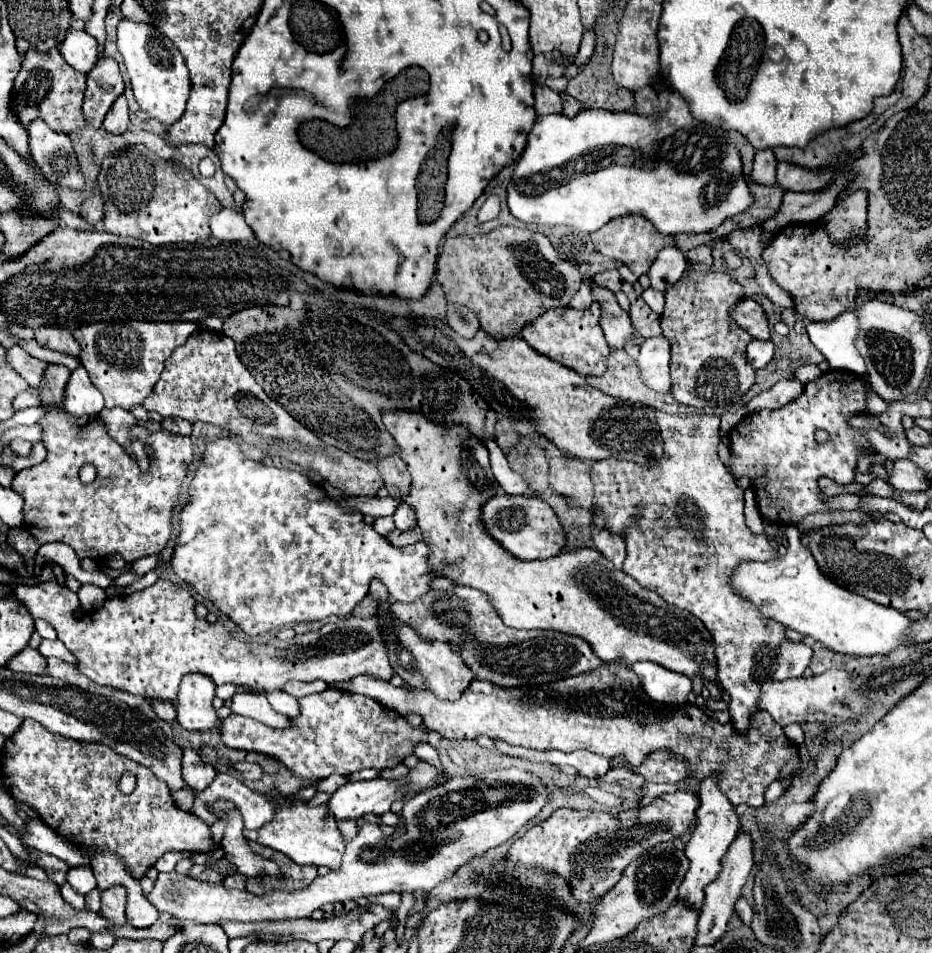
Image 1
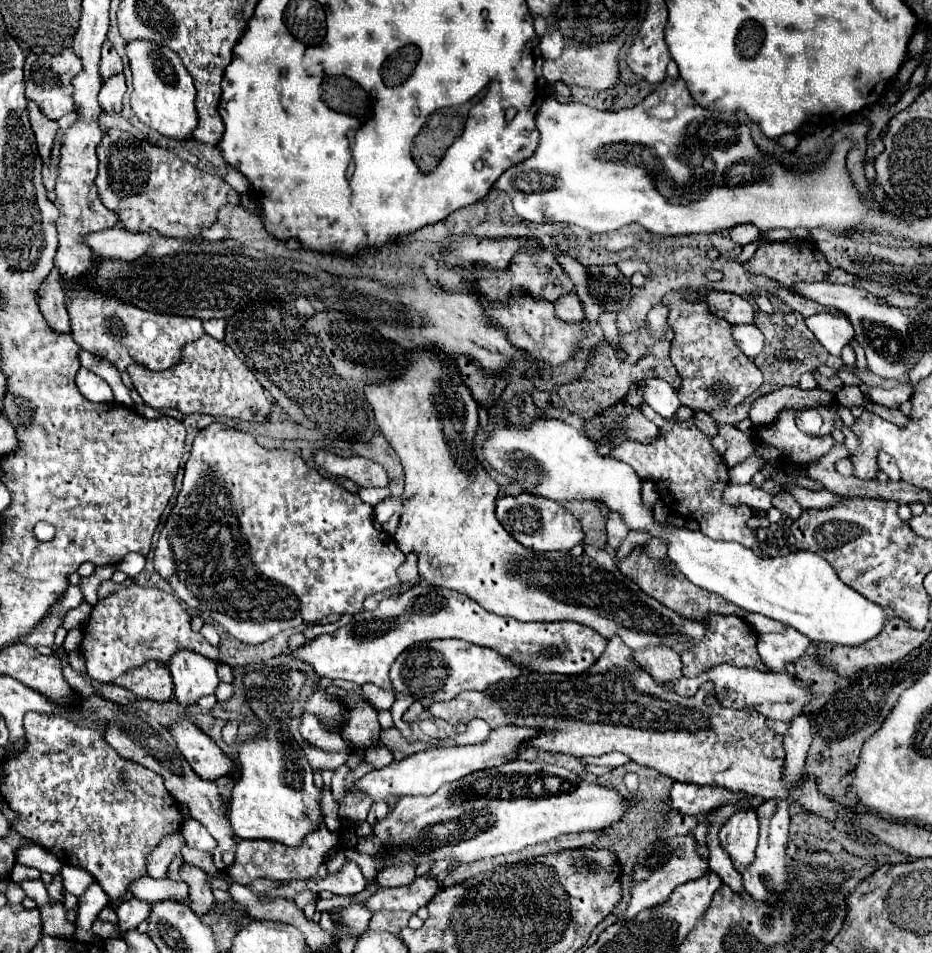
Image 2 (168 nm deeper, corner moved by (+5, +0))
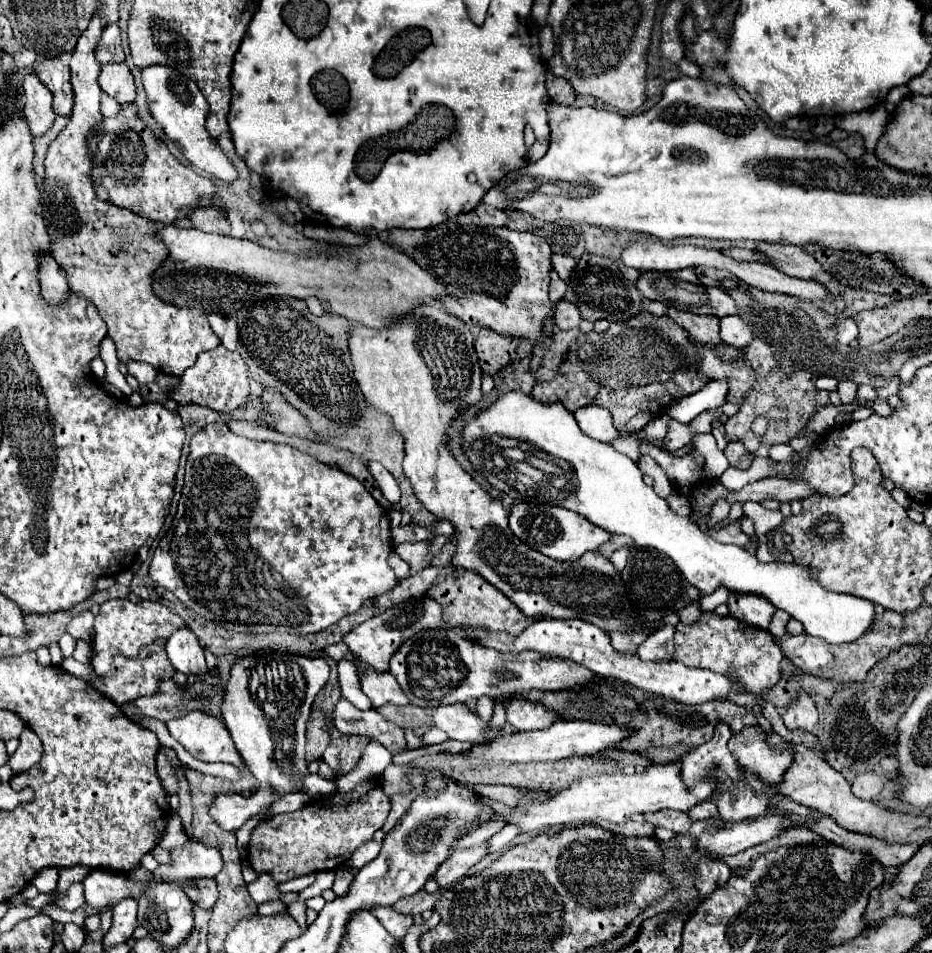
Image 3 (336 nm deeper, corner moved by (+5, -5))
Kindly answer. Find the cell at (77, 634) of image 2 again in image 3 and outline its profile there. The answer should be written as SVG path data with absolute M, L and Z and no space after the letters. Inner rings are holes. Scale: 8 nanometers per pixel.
M78 639L72 657L74 657L76 661L80 661L80 663L90 663L90 659L92 659L92 647L90 647L90 643Z

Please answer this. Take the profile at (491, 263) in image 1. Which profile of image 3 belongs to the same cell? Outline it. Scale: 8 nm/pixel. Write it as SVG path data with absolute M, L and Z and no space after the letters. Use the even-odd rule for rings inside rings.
M554 269L550 271L550 277L552 277L552 281L550 281L550 301L556 303L556 301L560 301L560 299L564 297L564 293L566 293L566 283L556 275Z

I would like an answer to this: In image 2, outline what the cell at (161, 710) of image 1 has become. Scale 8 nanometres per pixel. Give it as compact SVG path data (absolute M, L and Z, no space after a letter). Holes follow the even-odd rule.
M146 662L140 668L132 668L112 684L132 690L138 698L156 702L168 702L172 698L172 676L168 674L168 666L160 666L160 662Z

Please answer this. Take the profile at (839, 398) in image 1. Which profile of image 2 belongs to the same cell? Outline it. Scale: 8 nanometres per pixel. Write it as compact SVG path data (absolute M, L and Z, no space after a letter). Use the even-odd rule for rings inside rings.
M782 410L776 424L758 426L754 438L764 444L772 444L782 452L782 460L790 464L808 464L822 454L830 452L832 436L808 436L796 426L794 410Z

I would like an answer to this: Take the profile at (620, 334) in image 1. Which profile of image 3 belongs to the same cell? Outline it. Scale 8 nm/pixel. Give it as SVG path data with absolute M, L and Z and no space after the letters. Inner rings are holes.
M552 255L552 267L556 269L556 273L564 281L568 281L572 271L574 271L574 267L576 267L576 261L572 257L568 257L568 255Z

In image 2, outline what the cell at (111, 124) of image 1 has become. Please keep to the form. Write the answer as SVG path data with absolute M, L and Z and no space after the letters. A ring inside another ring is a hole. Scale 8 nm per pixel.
M114 74L112 78L108 78L102 88L100 88L100 104L104 108L104 112L120 112L122 110L122 98L126 92L126 80L124 74Z

